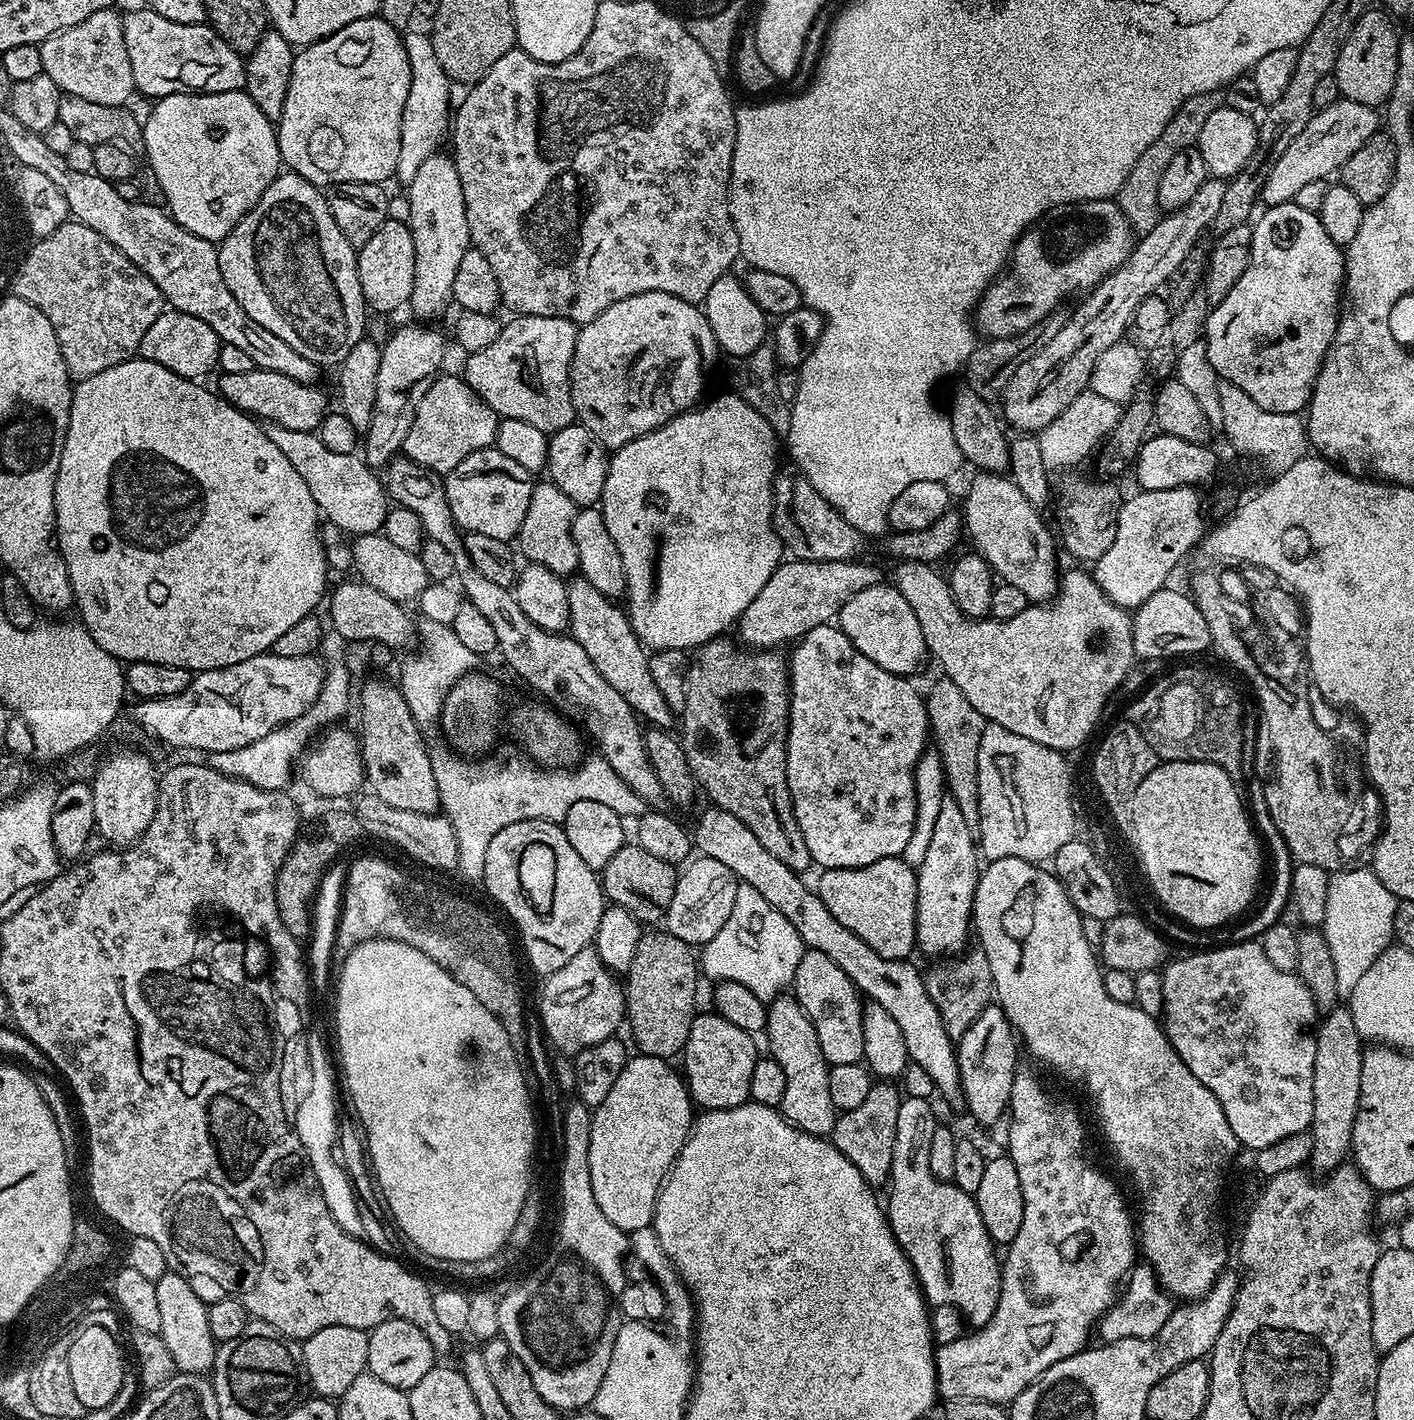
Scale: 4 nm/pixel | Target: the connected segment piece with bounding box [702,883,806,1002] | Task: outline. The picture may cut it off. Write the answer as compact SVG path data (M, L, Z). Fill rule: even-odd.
M737 883L734 910L730 910L730 918L726 918L726 926L710 938L710 942L702 948L702 972L709 976L713 982L728 981L741 983L747 990L756 994L760 1000L771 1002L781 995L791 985L794 974L798 970L798 962L802 962L802 954L806 951L802 938L798 938L798 930L754 890L754 886Z

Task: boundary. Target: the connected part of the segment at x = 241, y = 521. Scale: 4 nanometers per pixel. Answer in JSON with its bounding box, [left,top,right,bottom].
[54,358,329,674]

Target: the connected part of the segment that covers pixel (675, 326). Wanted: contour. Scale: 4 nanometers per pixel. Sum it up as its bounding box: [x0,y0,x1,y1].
[568,292,718,450]

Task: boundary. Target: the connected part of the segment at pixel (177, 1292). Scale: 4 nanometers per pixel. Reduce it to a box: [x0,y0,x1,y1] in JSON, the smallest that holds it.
[156,1270,218,1374]

